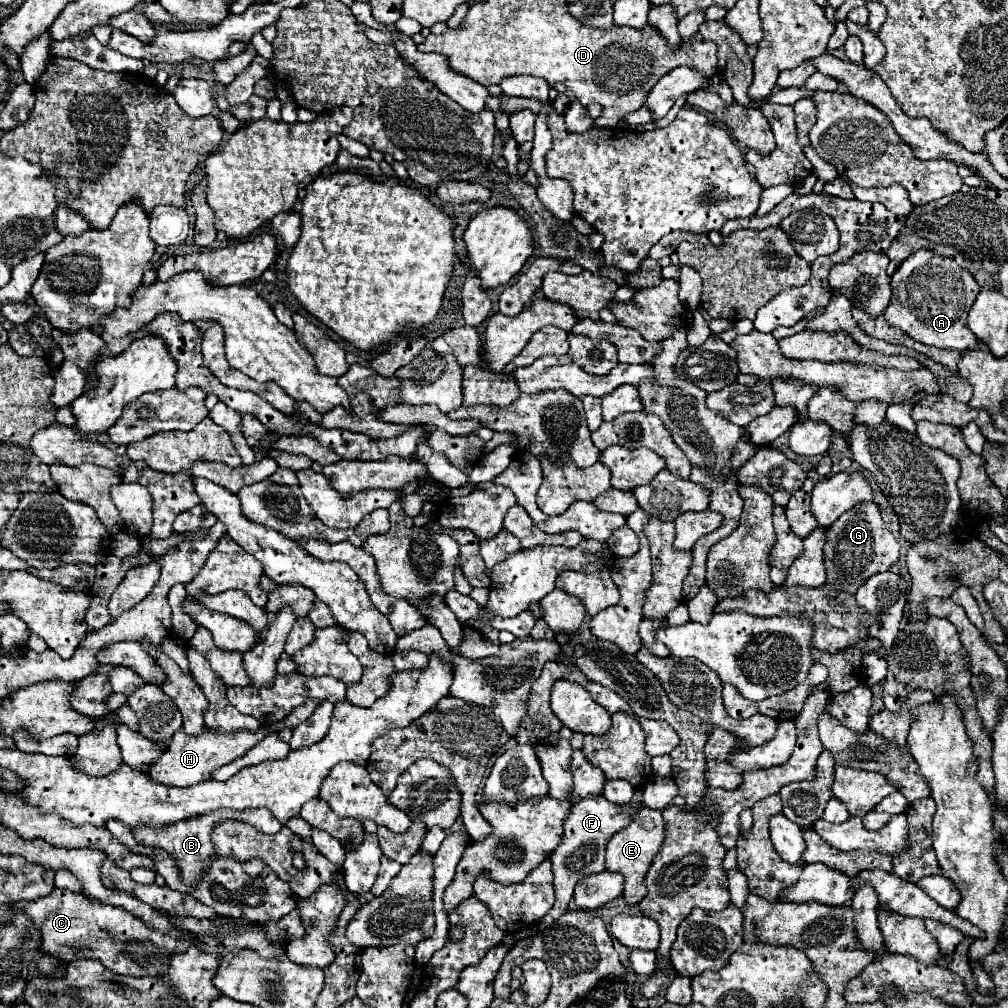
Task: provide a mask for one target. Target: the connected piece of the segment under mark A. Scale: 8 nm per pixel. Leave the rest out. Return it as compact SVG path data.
M918 250L892 274L892 300L884 310L884 320L928 346L958 352L976 350L978 338L968 328L966 318L978 292L978 282L954 258Z

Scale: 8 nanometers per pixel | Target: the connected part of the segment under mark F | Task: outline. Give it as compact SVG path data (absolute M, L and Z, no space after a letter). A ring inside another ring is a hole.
M640 790L634 792L634 798L630 800L628 810L626 810L626 806L612 804L602 794L586 796L584 800L572 804L572 808L564 820L564 836L562 836L560 848L556 848L556 852L552 852L552 856L550 856L552 872L554 872L556 902L550 908L548 916L544 916L544 920L536 920L536 924L532 924L530 928L540 928L540 930L548 928L548 924L552 924L552 920L560 918L568 910L568 904L570 904L570 898L574 894L574 886L578 884L578 880L582 880L584 876L596 874L596 872L604 872L604 850L606 850L608 838L612 834L616 834L618 830L622 830L640 806L642 806Z

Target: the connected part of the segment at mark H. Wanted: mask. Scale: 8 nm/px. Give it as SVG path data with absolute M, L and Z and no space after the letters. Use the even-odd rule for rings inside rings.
M308 700L304 706L294 708L294 710L288 714L286 720L276 722L276 724L272 724L272 726L262 726L256 734L242 730L242 732L236 732L236 734L232 734L232 736L224 736L224 734L212 734L210 730L206 730L206 732L200 734L200 736L188 736L188 734L184 734L182 730L178 730L178 732L174 734L168 750L150 766L148 776L150 776L154 782L164 784L164 786L194 786L194 784L206 782L206 780L212 778L214 770L218 770L220 766L232 762L234 758L240 758L240 756L246 754L254 744L258 744L268 730L276 730L276 732L278 732L278 730L282 730L282 728L286 728L286 726L288 726L288 728L296 728L300 722L304 722L304 720L314 712L314 708L316 708L318 704L320 704L318 700Z

